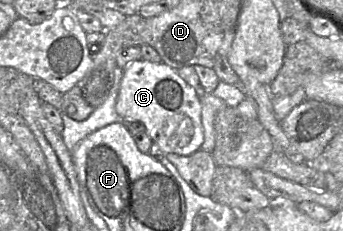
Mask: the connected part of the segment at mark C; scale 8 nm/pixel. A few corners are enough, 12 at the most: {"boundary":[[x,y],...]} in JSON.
{"boundary":[[165,63],[123,69],[115,109],[164,154],[201,149],[200,98]]}

